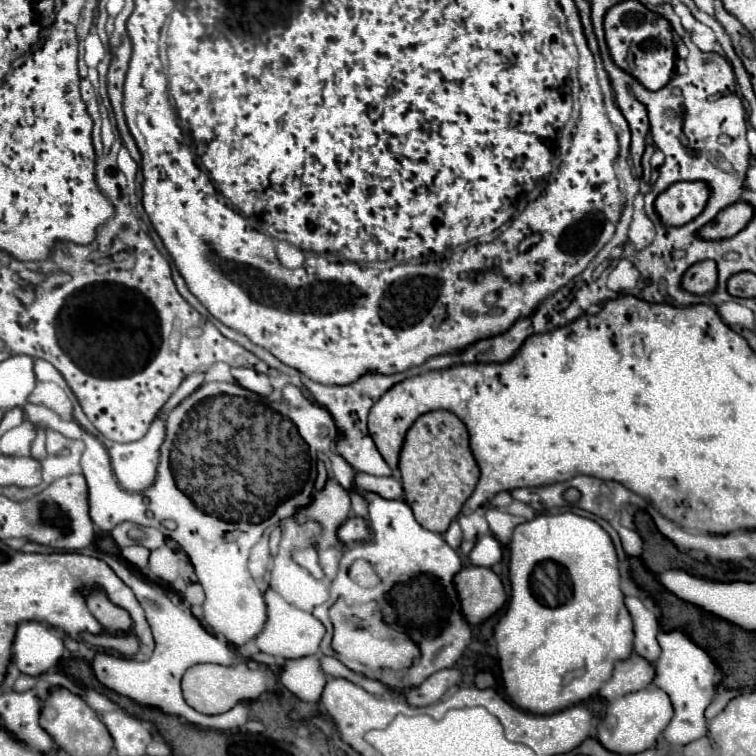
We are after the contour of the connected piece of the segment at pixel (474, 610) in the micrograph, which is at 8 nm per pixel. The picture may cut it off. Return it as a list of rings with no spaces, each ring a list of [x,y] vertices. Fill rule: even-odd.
[[[465,567],[455,575],[455,585],[469,623],[481,623],[505,603],[501,579],[487,567]]]

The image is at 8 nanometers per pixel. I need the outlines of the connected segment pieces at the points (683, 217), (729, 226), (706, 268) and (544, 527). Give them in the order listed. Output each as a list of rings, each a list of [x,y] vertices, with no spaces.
[[[679,181],[657,197],[655,209],[665,225],[681,227],[703,213],[709,195],[711,189],[703,181]]]
[[[737,201],[729,207],[725,207],[713,223],[705,225],[699,235],[703,239],[725,239],[725,237],[733,237],[737,235],[749,221],[751,221],[751,215],[755,215],[755,209],[749,205],[749,203],[743,203],[743,201]]]
[[[707,259],[707,261],[699,261],[699,263],[691,265],[685,271],[681,285],[683,285],[683,289],[687,289],[689,293],[695,293],[695,295],[703,295],[703,293],[713,291],[717,287],[715,261]]]
[[[577,513],[537,515],[515,527],[511,543],[511,601],[505,615],[495,625],[495,643],[501,661],[505,693],[523,711],[555,713],[567,709],[599,691],[611,677],[617,661],[633,651],[633,619],[623,603],[619,587],[617,553],[607,531],[593,519]]]

